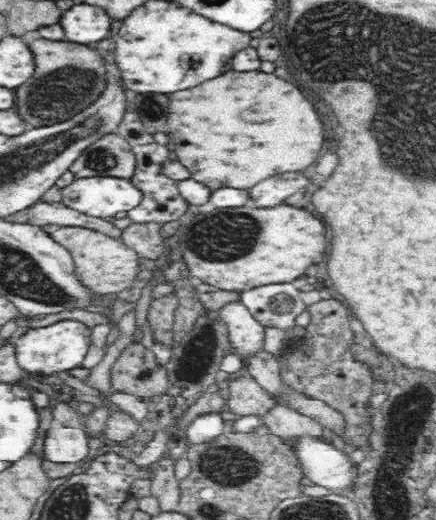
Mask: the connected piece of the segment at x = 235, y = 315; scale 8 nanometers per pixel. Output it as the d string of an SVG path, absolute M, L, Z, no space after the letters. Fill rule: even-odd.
M240 300L224 305L219 310L219 315L229 330L232 355L246 360L265 350L265 328L252 317Z

